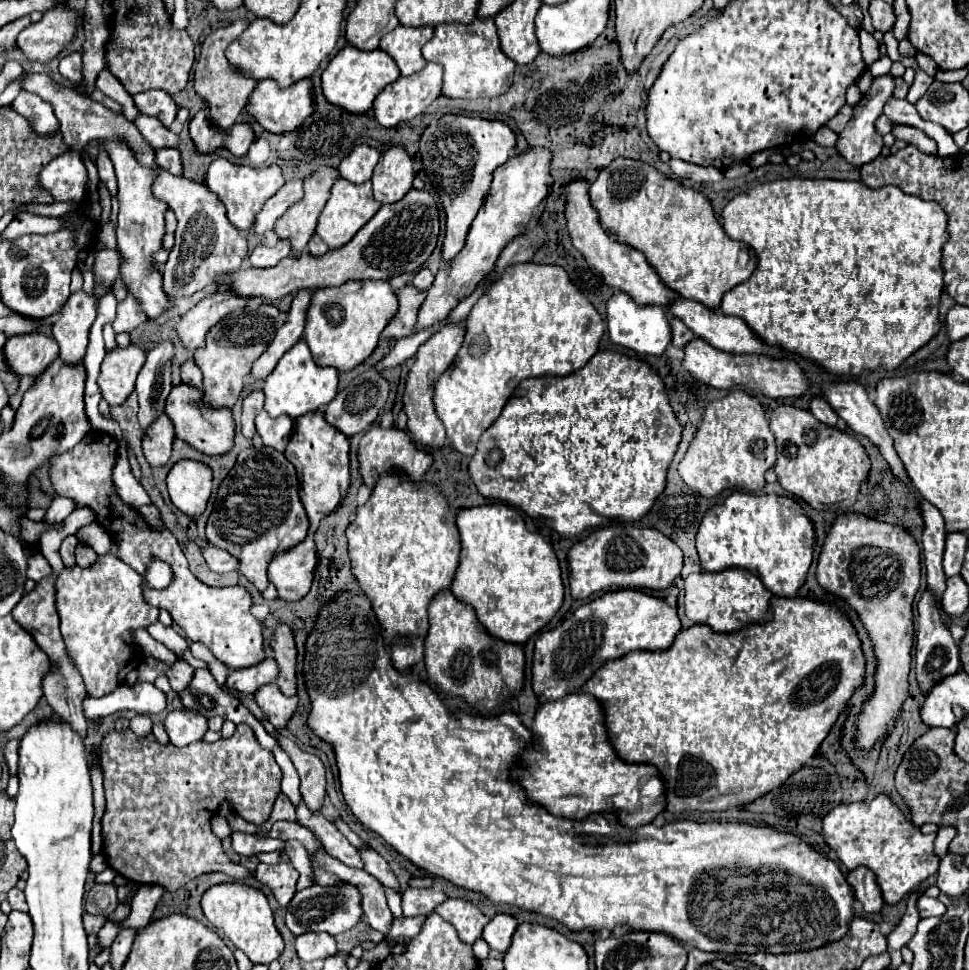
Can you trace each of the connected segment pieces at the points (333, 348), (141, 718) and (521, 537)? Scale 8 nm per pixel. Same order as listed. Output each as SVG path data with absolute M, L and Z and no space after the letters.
M347 281L339 287L317 289L307 311L303 339L317 365L351 371L361 365L377 347L383 327L397 311L397 297L387 281Z
M138 714L130 720L129 727L138 737L145 737L152 732L153 723L149 716Z
M503 503L463 509L457 515L457 527L461 533L461 557L451 591L457 595L457 599L475 607L479 621L493 637L523 645L531 635L541 631L553 619L563 603L565 589L553 547L539 532L528 530L523 517Z

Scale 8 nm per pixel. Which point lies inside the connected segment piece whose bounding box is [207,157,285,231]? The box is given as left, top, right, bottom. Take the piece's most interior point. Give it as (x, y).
(243, 190)

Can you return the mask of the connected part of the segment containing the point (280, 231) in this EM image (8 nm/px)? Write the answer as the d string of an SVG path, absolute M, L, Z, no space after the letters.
M321 167L311 177L305 179L305 195L299 203L289 207L275 223L275 233L279 239L287 239L291 243L293 257L299 257L309 239L315 233L317 219L329 199L331 185L339 173L333 167Z

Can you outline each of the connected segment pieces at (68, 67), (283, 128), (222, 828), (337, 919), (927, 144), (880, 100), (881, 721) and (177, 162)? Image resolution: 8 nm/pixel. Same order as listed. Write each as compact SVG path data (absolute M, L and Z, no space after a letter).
M75 51L75 53L69 53L67 57L63 57L59 63L59 71L63 77L81 85L81 53Z
M273 79L259 81L255 91L251 93L251 103L249 103L249 113L255 117L255 121L269 133L289 133L299 127L307 115L313 111L313 85L311 79L301 79L299 83L293 83L287 89L279 89L279 85Z
M217 815L217 817L213 819L213 831L215 831L215 835L219 835L221 839L225 839L225 837L231 837L231 835L233 835L233 829L229 827L227 819L225 819L225 817L221 817L221 815Z
M343 883L339 887L311 885L303 891L297 891L295 897L291 899L291 903L287 905L285 925L295 937L309 933L309 931L313 931L313 933L325 931L329 935L339 935L339 933L345 933L351 927L355 927L361 917L363 917L363 909L361 909L361 895L359 895L357 887L353 887L349 883Z
M897 125L897 127L893 129L893 135L895 135L897 139L903 139L903 141L915 145L919 151L923 151L923 153L927 153L927 155L937 155L937 143L935 143L931 137L927 137L923 131L915 129L915 127Z
M883 75L883 77L875 77L873 79L873 85L869 89L869 93L855 105L853 109L853 117L851 121L847 123L847 127L839 133L839 139L835 143L835 149L839 151L839 155L851 163L853 167L861 167L865 163L871 163L873 159L877 159L881 155L881 149L883 149L883 137L875 131L875 119L883 113L883 105L885 101L893 95L893 77L891 75Z
M841 515L821 547L817 583L827 593L843 599L859 615L877 659L875 689L855 717L857 749L863 751L887 739L889 725L899 719L909 695L907 675L913 645L913 599L921 577L919 561L919 545L905 529L863 515Z
M159 149L159 151L155 151L155 161L159 163L159 167L163 167L165 171L169 171L173 175L183 173L181 153L177 149Z

